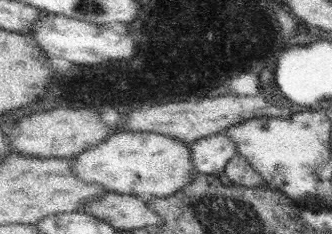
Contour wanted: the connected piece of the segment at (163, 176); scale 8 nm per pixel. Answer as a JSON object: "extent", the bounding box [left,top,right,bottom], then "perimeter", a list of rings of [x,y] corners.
{"extent":[73,132,196,197],"perimeter":[[[116,132],[106,142],[89,148],[73,161],[73,172],[90,184],[132,196],[167,197],[180,192],[193,181],[196,167],[190,144],[155,132]]]}

